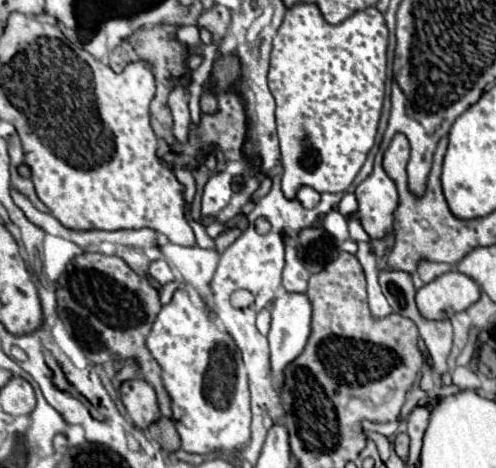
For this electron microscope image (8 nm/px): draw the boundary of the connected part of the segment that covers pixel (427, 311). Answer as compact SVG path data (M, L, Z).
M449 271L423 285L417 295L417 309L425 319L449 319L453 313L465 311L479 299L477 283L459 273Z

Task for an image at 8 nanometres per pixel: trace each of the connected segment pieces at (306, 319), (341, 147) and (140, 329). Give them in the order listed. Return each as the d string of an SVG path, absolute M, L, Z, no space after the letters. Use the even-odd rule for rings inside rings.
M283 291L275 301L271 309L271 329L269 329L269 347L271 347L271 369L273 377L283 385L283 369L301 355L305 349L305 343L311 333L311 301L307 299L307 293L287 293Z
M295 3L295 7L287 9L273 39L269 67L269 89L277 101L277 131L283 165L281 189L285 199L295 199L301 187L313 187L319 193L341 193L353 183L377 135L385 99L387 45L387 23L377 7L357 11L339 25L327 23L315 3Z
M83 253L75 257L67 273L57 281L57 313L67 333L87 353L89 363L109 363L115 359L123 361L123 355L131 355L141 363L143 377L153 385L159 397L163 417L171 417L171 397L167 395L161 381L161 367L147 349L147 335L161 309L159 293L149 285L147 277L137 275L123 259L101 253ZM113 273L119 273L117 279ZM119 309L119 311L117 311Z

